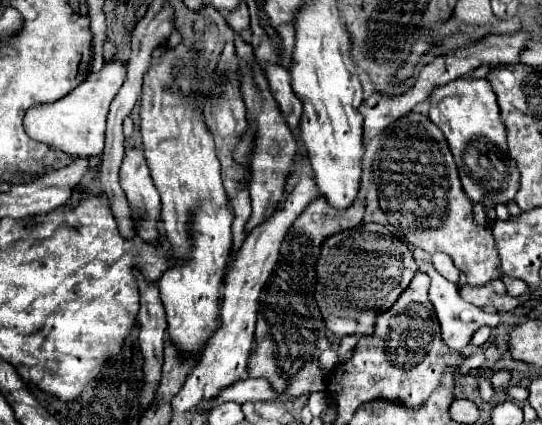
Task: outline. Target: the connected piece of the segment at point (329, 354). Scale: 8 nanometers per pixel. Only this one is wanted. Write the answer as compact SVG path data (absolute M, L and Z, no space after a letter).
M325 349L325 351L321 353L321 357L319 357L319 365L321 365L325 371L333 369L333 367L337 365L337 353L335 353L333 349Z

